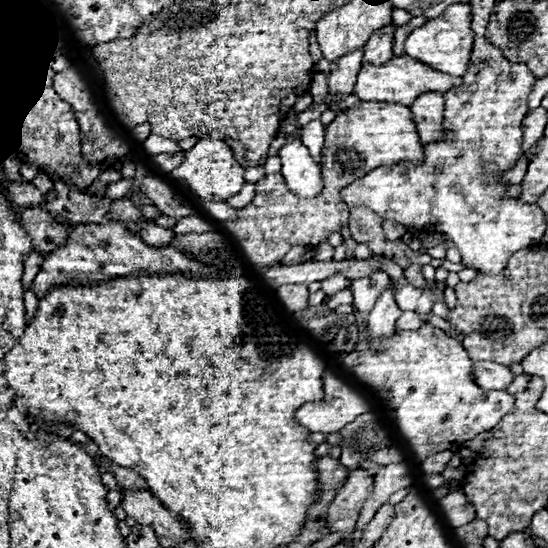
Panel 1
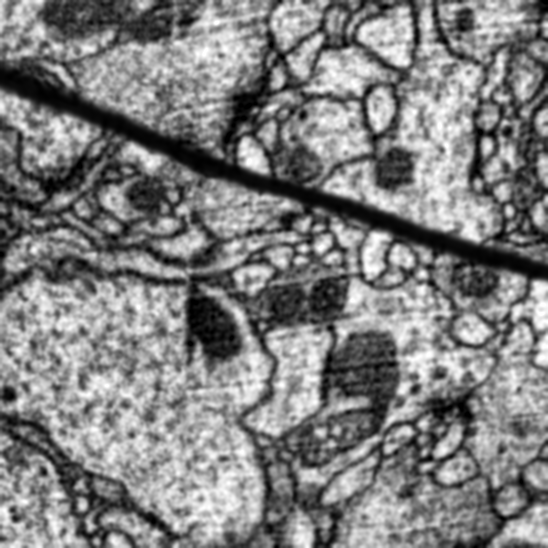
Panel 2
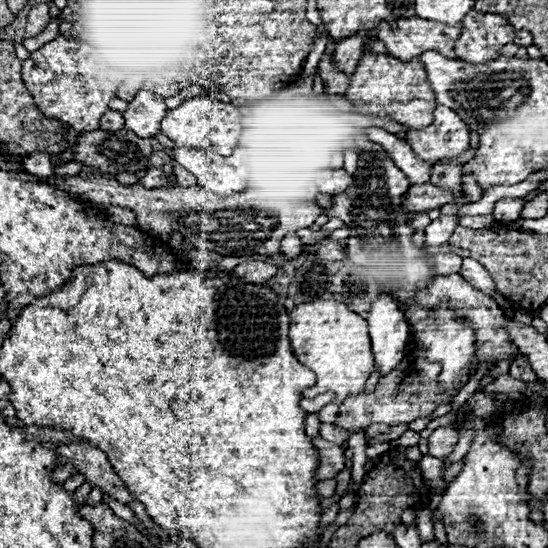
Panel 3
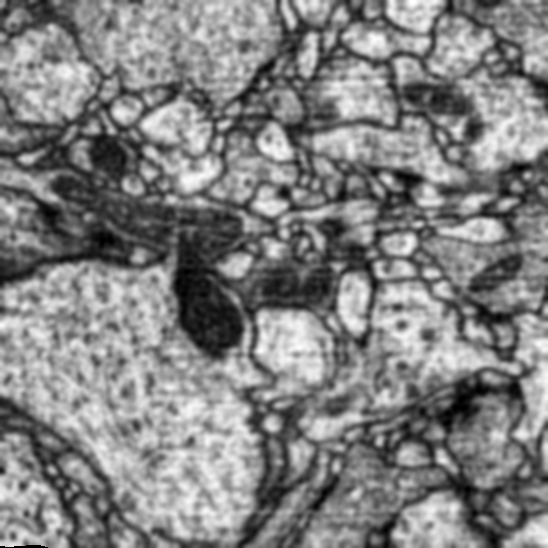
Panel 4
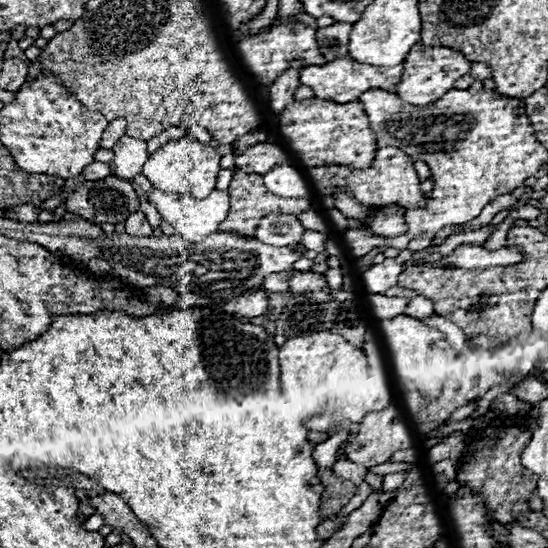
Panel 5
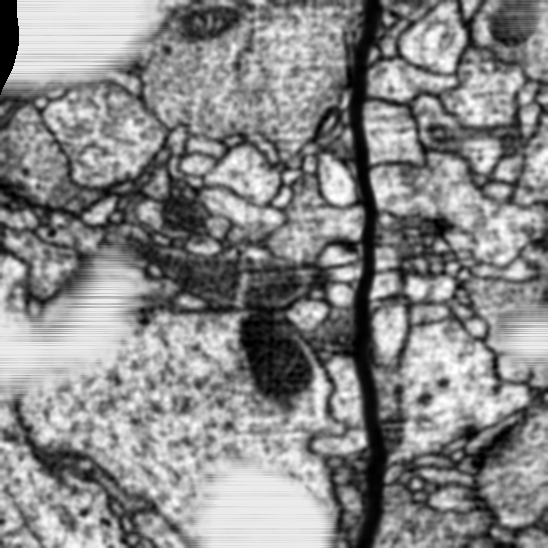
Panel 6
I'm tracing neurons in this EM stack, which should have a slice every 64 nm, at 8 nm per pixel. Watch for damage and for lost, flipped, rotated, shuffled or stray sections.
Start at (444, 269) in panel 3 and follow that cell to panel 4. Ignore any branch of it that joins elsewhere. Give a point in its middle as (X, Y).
(384, 269)

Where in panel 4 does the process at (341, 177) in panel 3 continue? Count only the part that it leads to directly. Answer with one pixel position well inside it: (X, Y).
(301, 197)

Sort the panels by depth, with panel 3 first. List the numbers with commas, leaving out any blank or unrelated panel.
3, 5, 4, 6, 1, 2

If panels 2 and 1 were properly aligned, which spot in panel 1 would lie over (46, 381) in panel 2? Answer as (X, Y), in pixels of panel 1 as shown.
(81, 375)

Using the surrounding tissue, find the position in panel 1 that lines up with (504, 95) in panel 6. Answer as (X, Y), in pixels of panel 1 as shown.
(511, 97)

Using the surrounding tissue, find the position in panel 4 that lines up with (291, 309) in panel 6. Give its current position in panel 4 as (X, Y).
(220, 256)

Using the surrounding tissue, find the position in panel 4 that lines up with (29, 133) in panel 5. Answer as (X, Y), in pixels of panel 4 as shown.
(25, 82)

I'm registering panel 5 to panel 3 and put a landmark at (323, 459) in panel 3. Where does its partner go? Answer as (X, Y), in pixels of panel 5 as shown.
(338, 493)

